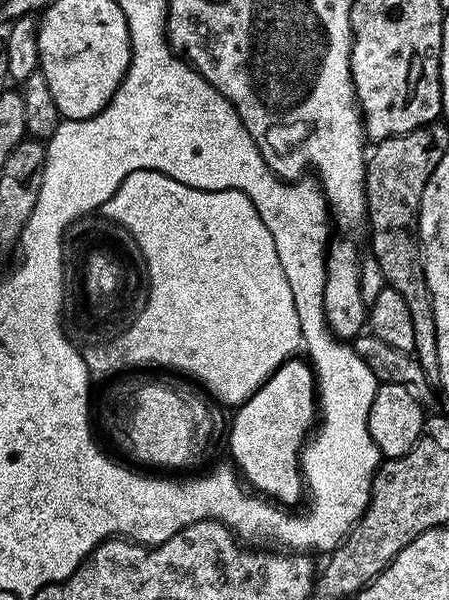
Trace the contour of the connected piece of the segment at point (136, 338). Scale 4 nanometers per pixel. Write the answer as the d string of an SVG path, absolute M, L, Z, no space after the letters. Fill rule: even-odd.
M135 171L130 173L118 185L118 189L104 202L102 215L114 223L121 223L134 237L138 249L144 258L148 270L146 282L148 284L148 300L138 313L138 317L125 329L122 334L108 340L107 343L92 345L89 351L83 352L83 357L88 362L88 370L96 377L116 377L129 369L167 369L172 373L179 373L184 377L195 379L208 379L208 387L220 395L220 399L244 399L268 371L276 371L287 359L301 350L304 338L302 325L298 321L298 309L294 305L294 293L290 289L290 281L286 281L286 273L282 269L282 261L278 261L278 249L274 249L274 237L270 237L270 229L266 229L266 221L254 209L250 197L241 191L203 191L194 189L190 185L182 185L169 175L161 171Z

